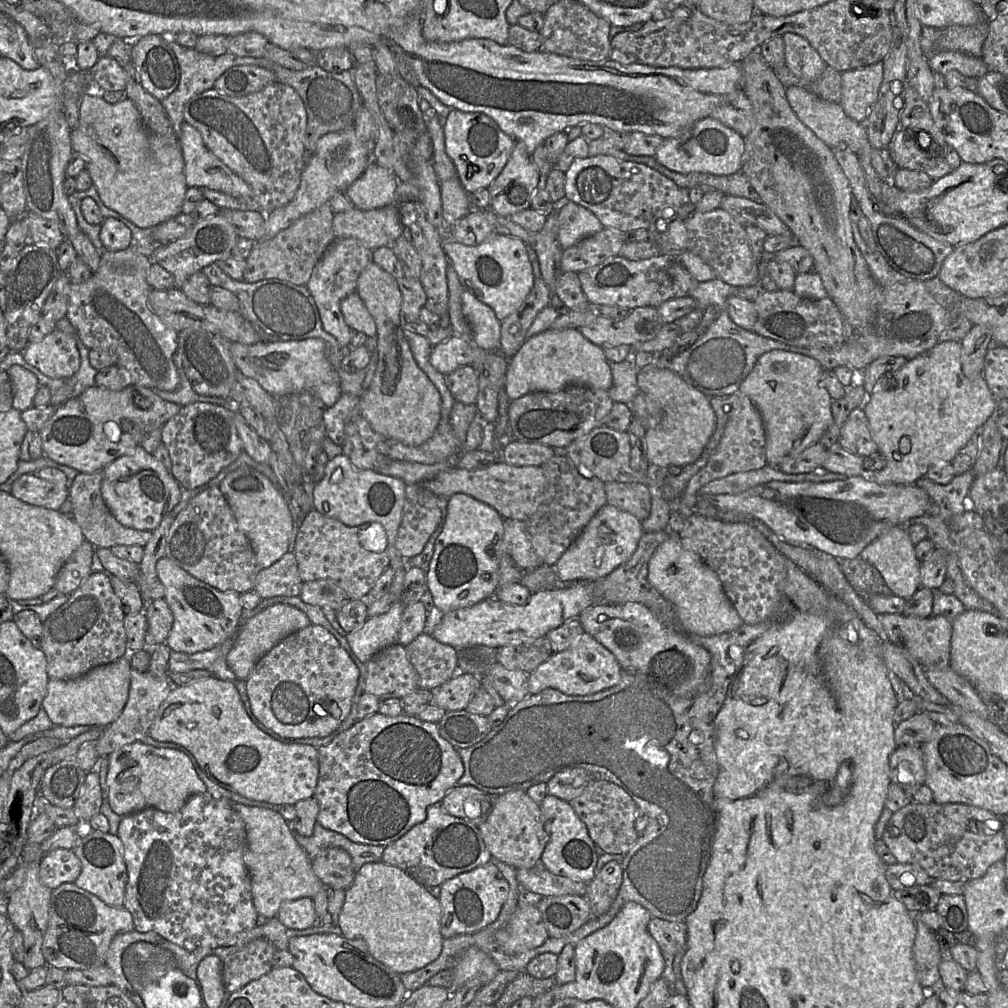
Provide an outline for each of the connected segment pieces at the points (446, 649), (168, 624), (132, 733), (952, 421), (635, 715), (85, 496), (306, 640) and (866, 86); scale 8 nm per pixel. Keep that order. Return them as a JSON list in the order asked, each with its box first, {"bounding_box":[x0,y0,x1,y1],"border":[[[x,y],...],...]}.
[{"bounding_box":[405,632,457,690],"border":[[[423,632],[405,646],[408,659],[418,674],[418,687],[433,690],[457,672],[456,650]]]},{"bounding_box":[144,599,174,645],"border":[[[155,599],[149,602],[144,615],[147,620],[145,642],[149,645],[166,643],[172,629],[174,617],[165,599]]]},{"bounding_box":[95,669,173,758],"border":[[[131,669],[131,682],[127,703],[117,720],[103,729],[102,736],[96,741],[95,748],[99,758],[109,756],[119,748],[140,741],[149,735],[149,729],[154,722],[158,710],[173,689],[169,676],[155,677],[148,672]]]},{"bounding_box":[862,342,997,485],"border":[[[939,342],[930,350],[906,363],[896,374],[896,386],[890,390],[876,390],[862,406],[878,452],[885,456],[886,466],[874,473],[866,473],[878,484],[913,485],[925,477],[932,466],[949,464],[970,438],[978,432],[997,408],[997,400],[983,375],[968,378],[961,364],[961,342]]]},{"bounding_box":[456,621,773,943],"border":[[[766,621],[755,625],[748,625],[744,623],[740,628],[734,631],[719,635],[689,636],[693,643],[706,649],[711,656],[710,674],[706,677],[704,684],[700,687],[700,692],[692,697],[680,698],[672,696],[665,690],[656,688],[656,685],[648,680],[646,676],[638,673],[630,673],[622,669],[621,680],[618,684],[594,694],[584,696],[568,695],[557,689],[546,688],[536,694],[528,695],[528,697],[522,701],[516,704],[511,704],[511,708],[503,722],[497,727],[492,728],[492,730],[482,740],[472,746],[457,749],[457,752],[463,762],[464,772],[458,780],[456,786],[472,785],[489,795],[500,795],[514,790],[526,791],[534,784],[541,782],[547,783],[554,774],[564,769],[583,768],[590,773],[593,779],[609,781],[620,786],[634,800],[638,808],[647,813],[649,818],[647,827],[641,834],[639,834],[638,839],[627,854],[624,855],[621,862],[622,884],[611,907],[606,913],[596,918],[589,918],[581,927],[568,934],[567,936],[571,937],[568,938],[568,943],[577,942],[578,940],[580,942],[591,933],[609,924],[621,907],[629,901],[642,905],[654,918],[660,918],[673,922],[684,922],[687,916],[696,909],[698,901],[701,897],[703,877],[711,857],[718,825],[718,811],[714,797],[714,784],[719,773],[719,763],[715,751],[715,719],[725,703],[729,686],[737,676],[740,667],[745,661],[751,659],[749,657],[748,659],[744,659],[746,652],[754,641],[770,628],[772,623],[773,622],[771,621]]]},{"bounding_box":[69,472,152,548],"border":[[[79,472],[69,483],[69,499],[73,506],[73,519],[81,528],[84,538],[97,548],[111,548],[116,545],[145,547],[152,531],[126,527],[116,520],[109,511],[101,495],[103,472]]]},{"bounding_box":[246,625,359,739],"border":[[[309,625],[281,640],[255,665],[246,680],[254,716],[286,739],[323,738],[348,716],[359,669],[336,638],[320,625]]]},{"bounding_box":[841,62,883,123],"border":[[[882,62],[841,72],[841,100],[846,115],[861,123],[876,101],[883,79]]]}]

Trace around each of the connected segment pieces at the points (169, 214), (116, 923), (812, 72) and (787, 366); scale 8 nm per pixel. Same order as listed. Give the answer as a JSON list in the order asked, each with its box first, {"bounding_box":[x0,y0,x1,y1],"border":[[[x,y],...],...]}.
[{"bounding_box":[70,90,189,228],"border":[[[87,90],[80,100],[78,126],[71,130],[70,138],[73,151],[85,158],[86,170],[92,178],[99,197],[108,208],[140,228],[155,228],[182,213],[182,204],[189,186],[182,171],[184,159],[179,140],[171,142],[171,145],[155,147],[153,151],[139,111],[132,100],[126,97],[110,104],[98,91]]]},{"bounding_box":[42,883,133,970],"border":[[[63,883],[51,891],[48,926],[42,943],[46,966],[85,970],[106,965],[114,937],[133,930],[133,917],[125,907],[109,906],[76,884]]]},{"bounding_box":[782,33,827,80],"border":[[[785,33],[782,39],[785,65],[793,73],[807,80],[814,80],[822,74],[827,65],[805,38],[795,33]]]},{"bounding_box":[739,350,832,467],"border":[[[772,350],[759,357],[739,390],[754,403],[763,420],[767,465],[777,467],[788,455],[796,455],[817,443],[832,423],[832,398],[822,385],[821,364],[809,356]]]}]

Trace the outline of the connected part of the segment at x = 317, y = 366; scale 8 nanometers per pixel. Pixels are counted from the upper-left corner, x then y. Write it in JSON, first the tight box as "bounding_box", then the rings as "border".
{"bounding_box":[229,338,342,407],"border":[[[320,338],[259,341],[251,345],[231,343],[229,350],[238,370],[256,380],[274,397],[307,391],[316,395],[326,407],[330,407],[342,394],[338,370],[329,361],[326,344]]]}

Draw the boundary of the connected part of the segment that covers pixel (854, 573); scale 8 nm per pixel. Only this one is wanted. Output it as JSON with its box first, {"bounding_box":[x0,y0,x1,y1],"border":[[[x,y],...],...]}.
{"bounding_box":[837,557,890,602],"border":[[[860,557],[837,560],[847,580],[866,602],[872,595],[890,593],[879,571]]]}

